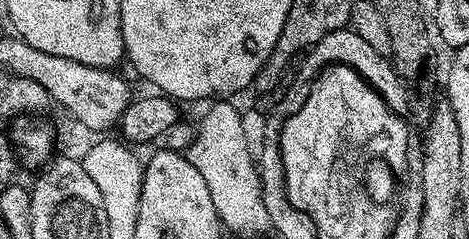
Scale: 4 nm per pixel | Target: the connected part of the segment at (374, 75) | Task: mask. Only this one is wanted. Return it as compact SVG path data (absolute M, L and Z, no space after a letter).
M349 26L336 30L324 38L320 38L320 42L316 42L314 47L305 53L304 59L306 61L303 62L302 69L298 72L298 77L290 84L292 91L299 92L299 94L305 93L313 84L315 76L327 64L343 64L359 72L362 78L367 80L376 90L376 94L380 94L380 98L384 98L386 105L397 116L409 117L410 111L408 110L406 83L396 74L390 57L378 53L370 43L364 42L364 38L360 38L360 34L353 32Z

